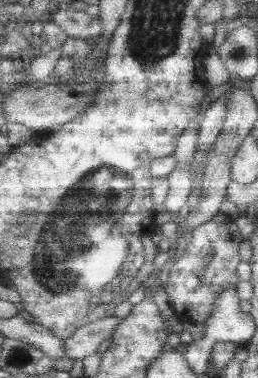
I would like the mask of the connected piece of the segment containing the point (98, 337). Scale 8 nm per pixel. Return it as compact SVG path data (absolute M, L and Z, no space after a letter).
M102 318L98 322L86 324L74 332L70 340L66 340L68 358L72 360L86 360L88 356L96 356L100 350L100 344L106 340L112 340L118 326L122 324L120 318Z

